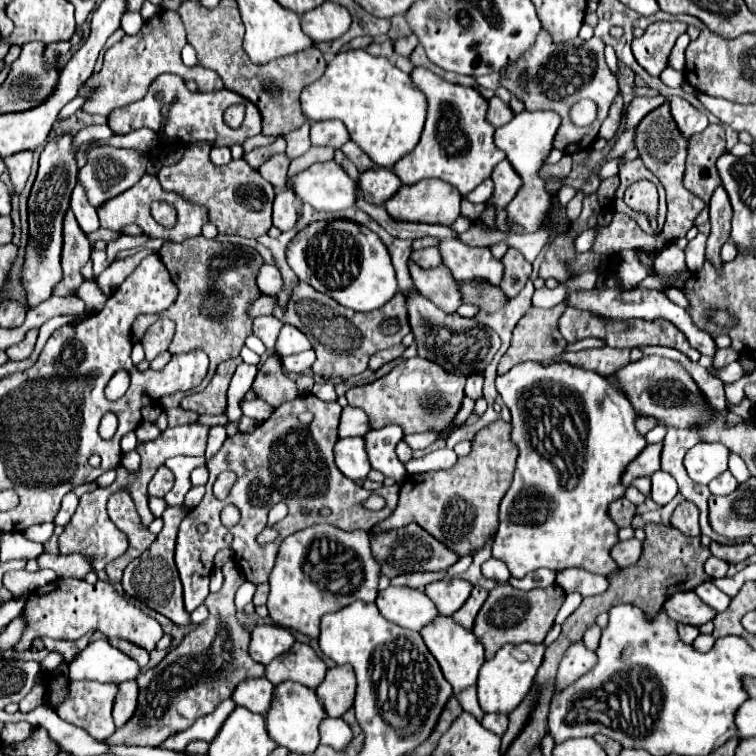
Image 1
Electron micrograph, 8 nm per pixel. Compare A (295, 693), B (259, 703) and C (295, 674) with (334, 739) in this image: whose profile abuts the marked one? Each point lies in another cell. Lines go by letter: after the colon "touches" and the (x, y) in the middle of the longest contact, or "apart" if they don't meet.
A: touches (319, 729)
B: apart
C: apart

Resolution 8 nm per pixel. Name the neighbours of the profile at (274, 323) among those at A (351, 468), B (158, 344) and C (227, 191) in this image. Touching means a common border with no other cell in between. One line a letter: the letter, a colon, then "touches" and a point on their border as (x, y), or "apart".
A: apart
B: apart
C: apart

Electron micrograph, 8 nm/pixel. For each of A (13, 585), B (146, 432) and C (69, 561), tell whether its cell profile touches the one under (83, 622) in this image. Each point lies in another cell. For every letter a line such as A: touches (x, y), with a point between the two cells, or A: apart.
A: touches (41, 586)
B: apart
C: touches (71, 577)

